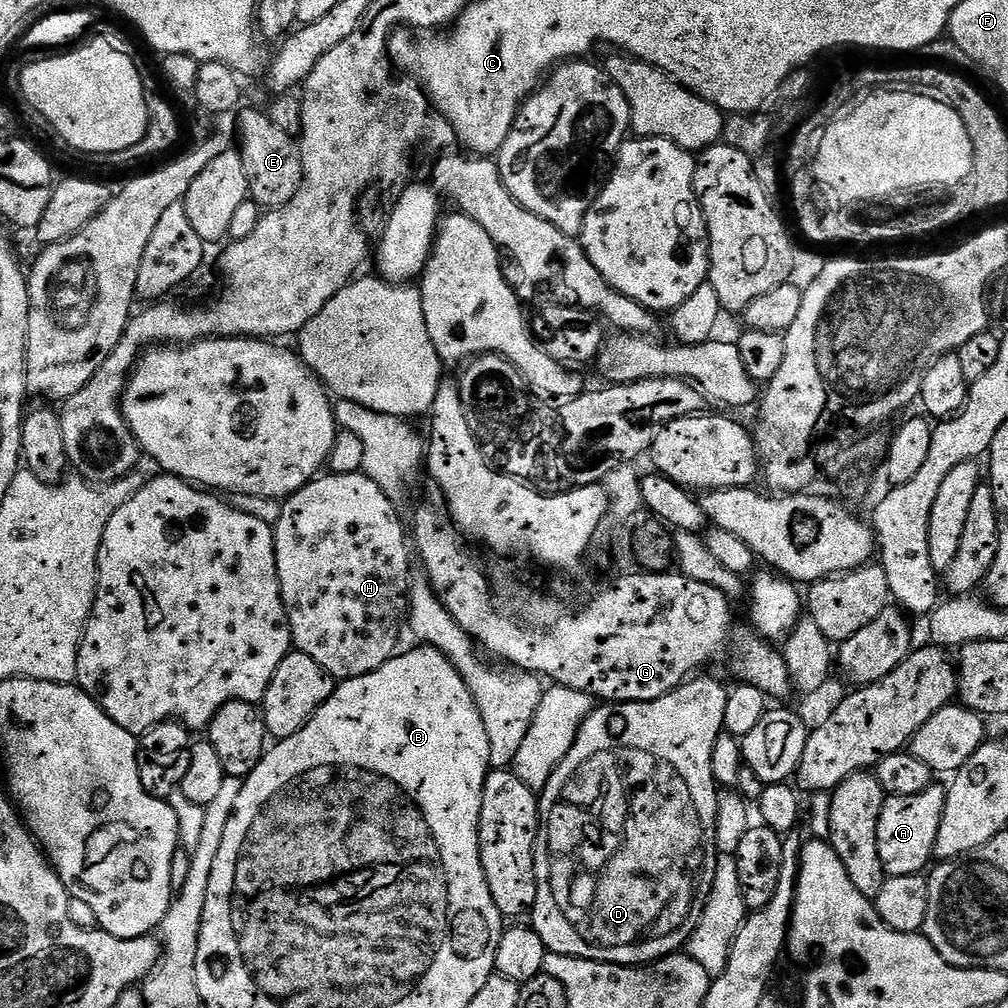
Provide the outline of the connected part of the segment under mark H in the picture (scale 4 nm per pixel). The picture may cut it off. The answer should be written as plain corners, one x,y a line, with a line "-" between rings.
363,471
321,475
287,497
283,505
282,518
274,525
276,565
295,651
310,654
337,682
378,670
397,655
400,627
405,627
410,611
414,565
408,557
410,536
404,533
397,505

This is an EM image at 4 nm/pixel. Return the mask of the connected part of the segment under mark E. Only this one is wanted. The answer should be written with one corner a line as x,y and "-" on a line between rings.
246,108
235,119
237,118
236,128
240,131
238,148
248,170
248,191
251,199
255,200
261,209
281,208
292,201
304,177
300,145
297,137
286,134
286,130
281,130
279,126
274,126
267,111
259,112
256,108

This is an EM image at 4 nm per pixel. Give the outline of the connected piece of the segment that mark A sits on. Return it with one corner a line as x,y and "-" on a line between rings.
933,786
922,790
922,794
888,796
885,799
878,818
878,856
882,858
888,876
915,876
933,863
938,826
942,826
942,810
947,797
943,787

